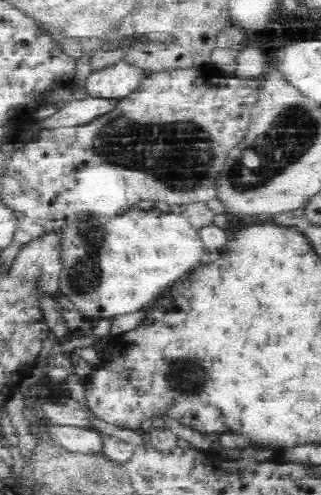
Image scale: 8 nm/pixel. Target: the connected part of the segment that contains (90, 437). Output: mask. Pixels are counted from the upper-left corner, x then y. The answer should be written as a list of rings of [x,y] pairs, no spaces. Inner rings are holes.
[[[64,425],[51,427],[51,434],[60,441],[65,447],[69,447],[75,452],[89,452],[95,454],[104,454],[103,433],[105,429],[101,426],[77,427],[76,425]]]

